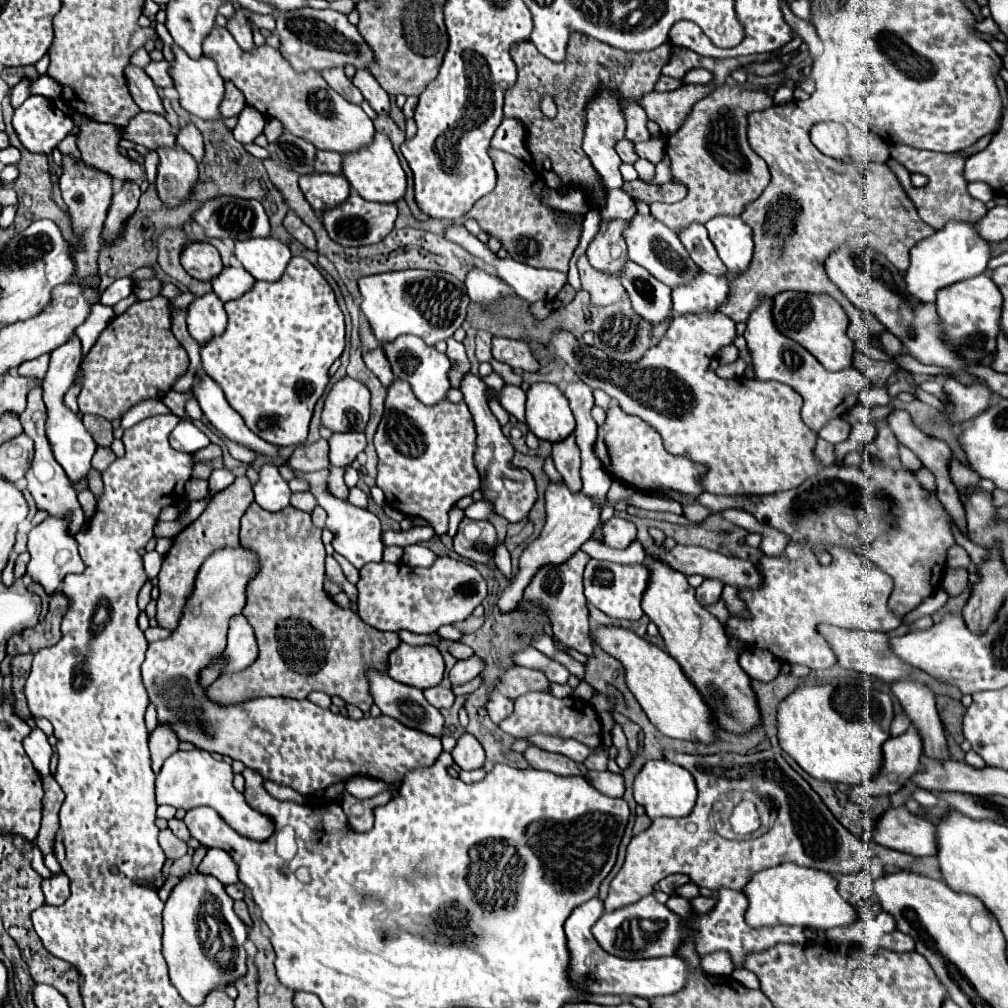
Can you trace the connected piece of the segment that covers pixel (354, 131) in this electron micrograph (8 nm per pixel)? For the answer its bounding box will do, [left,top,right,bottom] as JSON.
[203,27,375,153]

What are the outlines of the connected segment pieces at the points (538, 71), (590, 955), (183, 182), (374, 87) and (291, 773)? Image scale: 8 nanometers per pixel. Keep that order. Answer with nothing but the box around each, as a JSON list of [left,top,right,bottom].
[[503,33,669,209],[565,897,687,997],[155,145,197,207],[353,69,391,115],[143,547,443,795]]

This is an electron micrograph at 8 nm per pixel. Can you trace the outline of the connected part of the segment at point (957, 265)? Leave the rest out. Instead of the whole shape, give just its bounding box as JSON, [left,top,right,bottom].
[905,221,991,303]

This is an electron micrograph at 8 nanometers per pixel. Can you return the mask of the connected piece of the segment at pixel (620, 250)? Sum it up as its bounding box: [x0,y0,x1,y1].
[587,221,627,275]

